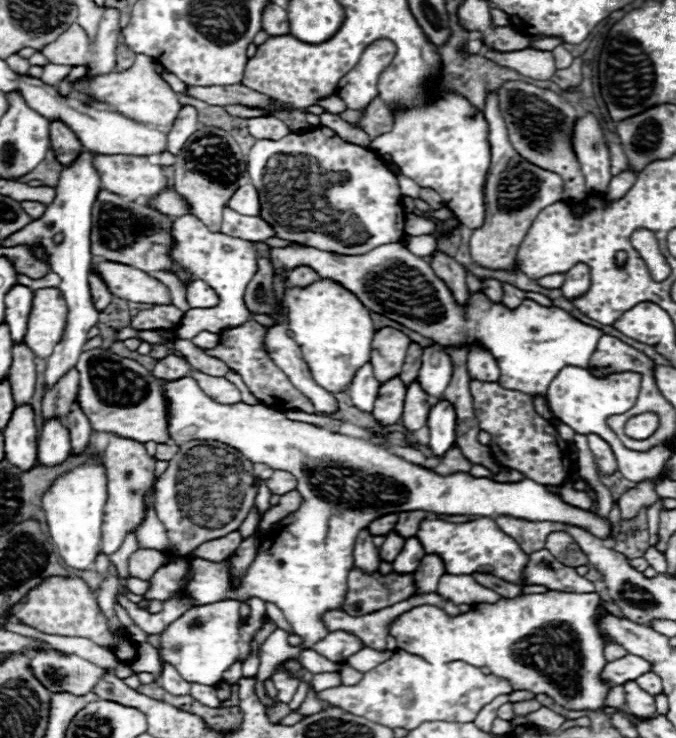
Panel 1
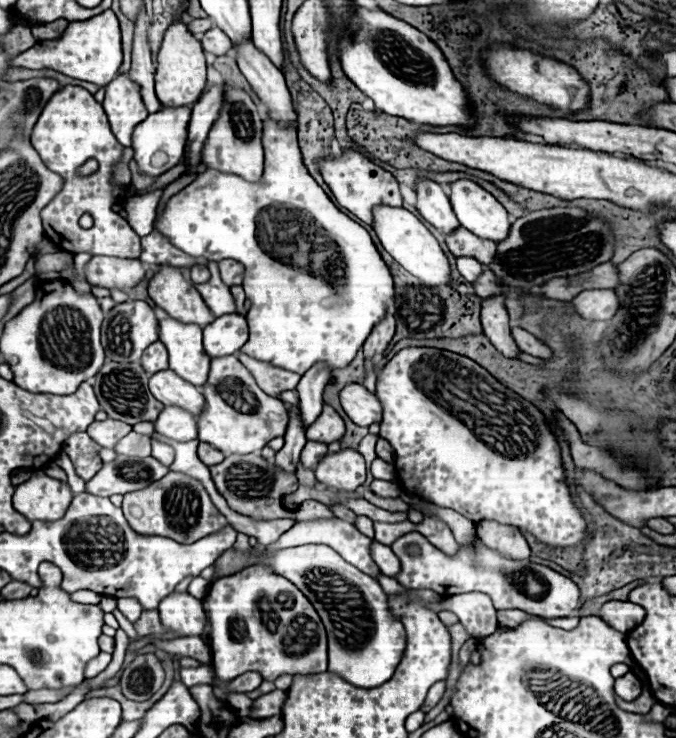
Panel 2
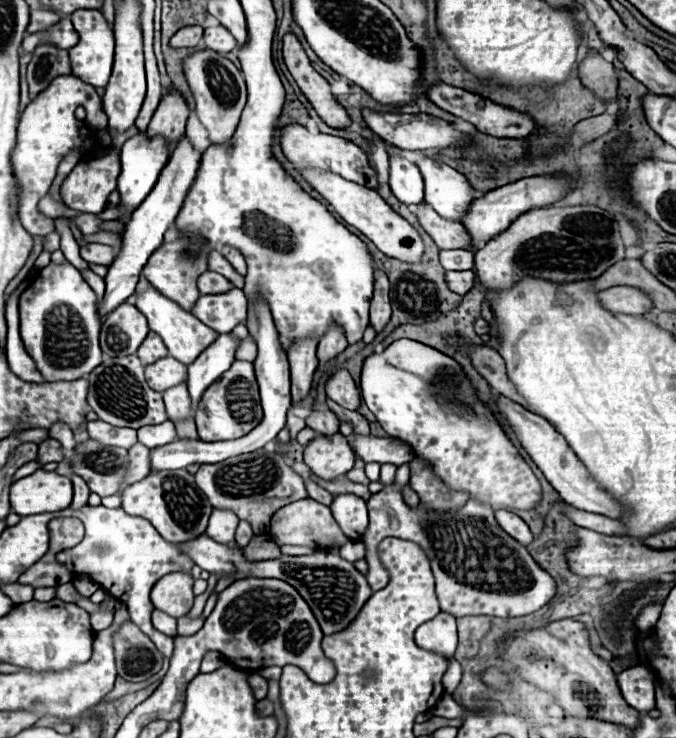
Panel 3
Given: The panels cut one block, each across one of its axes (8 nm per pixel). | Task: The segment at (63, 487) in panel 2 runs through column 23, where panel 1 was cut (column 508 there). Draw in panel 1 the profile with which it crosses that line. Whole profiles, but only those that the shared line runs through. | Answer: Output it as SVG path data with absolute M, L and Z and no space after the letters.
M184 376L174 382L160 380L164 386L164 396L168 402L168 434L170 442L174 444L184 444L188 440L216 440L222 444L228 444L242 452L252 462L266 464L274 470L286 470L290 472L296 482L298 482L298 492L302 496L302 506L292 512L292 516L276 522L272 530L266 534L256 560L248 566L242 582L238 586L232 586L232 576L228 568L228 560L222 560L220 564L212 564L210 560L190 560L190 570L188 570L188 584L186 584L186 596L190 604L212 604L212 602L222 602L222 600L240 600L246 602L250 598L260 598L264 602L276 604L286 620L294 626L294 632L302 636L306 642L302 648L312 648L318 640L322 640L328 632L320 620L320 616L326 610L334 610L342 606L344 594L346 594L346 576L354 568L354 542L356 534L364 530L372 520L386 516L386 514L396 514L396 512L412 512L412 510L422 510L422 512L432 512L432 514L460 514L460 516L496 516L496 514L508 514L514 518L524 518L524 520L534 520L534 522L562 522L570 526L582 526L588 528L594 536L608 540L610 538L610 524L604 522L600 516L574 508L570 504L564 504L560 496L548 492L542 484L526 478L522 482L514 484L500 484L490 478L474 478L468 472L458 472L452 476L440 476L432 470L420 468L416 464L406 462L404 458L392 454L388 448L380 444L372 444L362 438L354 436L344 436L338 432L330 432L326 428L306 424L306 422L296 422L288 420L284 412L272 410L264 404L250 406L244 402L238 402L234 406L224 406L220 402L214 402L208 398L196 380L190 376Z

